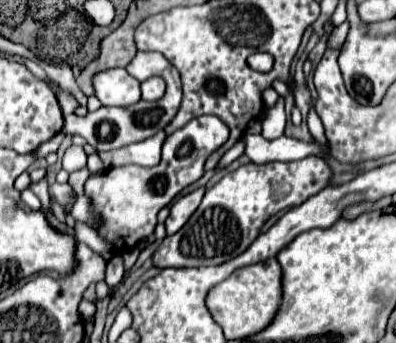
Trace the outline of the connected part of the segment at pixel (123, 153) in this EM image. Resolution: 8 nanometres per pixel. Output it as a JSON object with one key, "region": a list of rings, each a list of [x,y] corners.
{"region":[[[157,132],[153,138],[147,138],[139,144],[129,144],[117,150],[101,152],[101,160],[105,168],[111,166],[125,166],[125,164],[137,164],[137,166],[157,166],[161,160],[161,146],[165,140],[165,132]]]}

